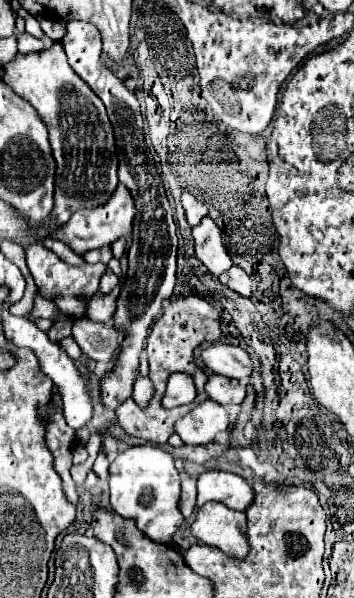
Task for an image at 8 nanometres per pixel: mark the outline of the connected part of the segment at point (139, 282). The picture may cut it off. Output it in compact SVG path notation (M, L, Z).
M69 20L67 34L63 38L65 54L69 58L69 66L89 84L89 88L103 100L109 120L115 130L115 146L119 158L119 182L123 182L135 200L137 216L133 224L133 242L129 248L129 272L123 282L121 296L117 300L115 326L123 332L133 332L129 342L119 352L119 368L117 372L109 372L101 380L101 398L103 404L115 410L121 402L125 402L133 394L133 384L139 372L139 354L145 346L145 338L149 334L151 322L163 308L163 300L171 296L175 286L175 270L177 270L177 228L173 222L173 210L165 196L163 182L157 174L155 160L145 144L143 136L143 112L139 108L139 100L135 94L127 90L127 86L101 62L101 34L87 22Z

